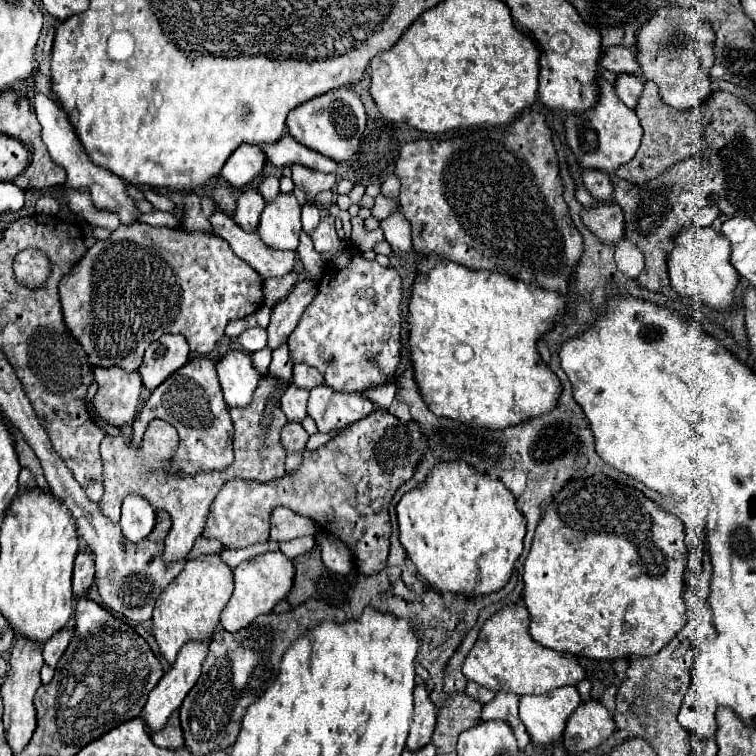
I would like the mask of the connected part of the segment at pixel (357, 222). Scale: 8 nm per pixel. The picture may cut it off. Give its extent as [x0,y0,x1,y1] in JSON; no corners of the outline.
[352,217,384,251]

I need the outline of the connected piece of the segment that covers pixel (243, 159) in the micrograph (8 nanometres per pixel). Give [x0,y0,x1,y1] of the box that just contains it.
[222,147,266,189]

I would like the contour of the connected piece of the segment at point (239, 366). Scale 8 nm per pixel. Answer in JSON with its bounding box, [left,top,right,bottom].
[218,351,262,407]

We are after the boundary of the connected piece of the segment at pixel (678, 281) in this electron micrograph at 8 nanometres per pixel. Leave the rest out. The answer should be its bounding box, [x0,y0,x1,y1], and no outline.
[668,227,740,315]

